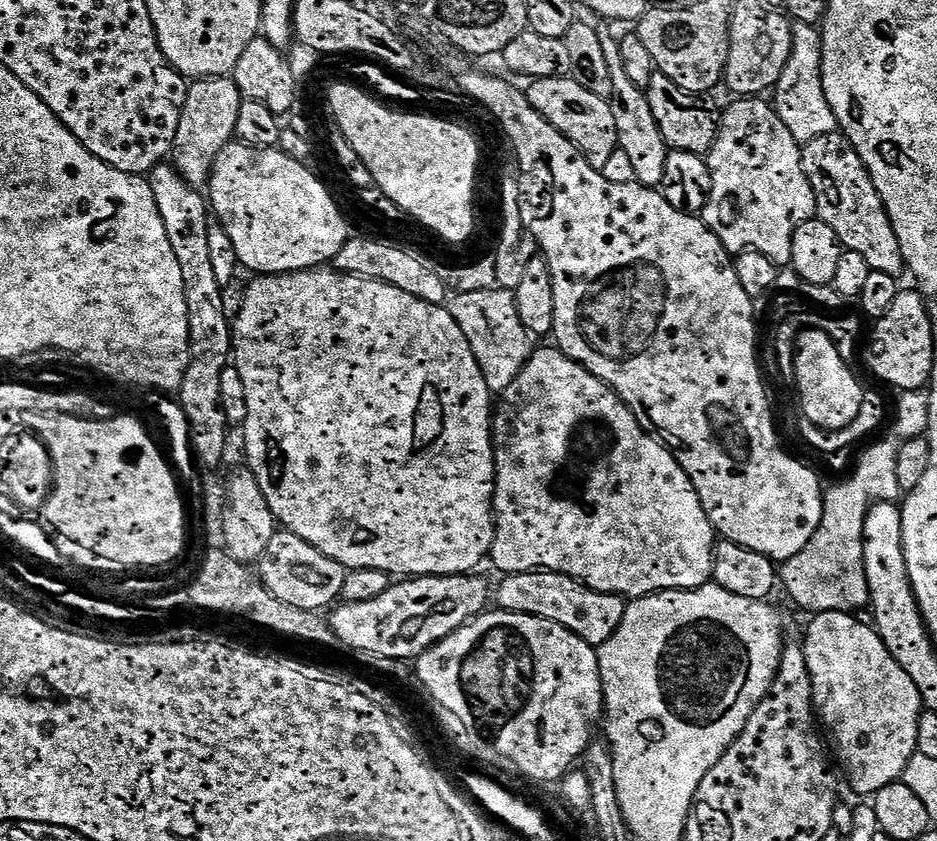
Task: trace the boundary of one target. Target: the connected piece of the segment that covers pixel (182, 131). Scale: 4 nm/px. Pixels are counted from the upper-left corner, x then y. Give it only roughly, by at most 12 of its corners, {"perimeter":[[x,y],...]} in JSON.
{"perimeter":[[235,79],[189,87],[171,159],[207,189],[233,143],[242,97]]}

